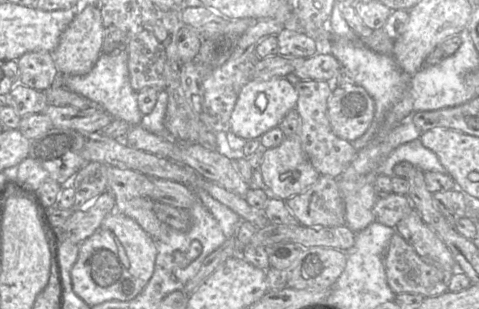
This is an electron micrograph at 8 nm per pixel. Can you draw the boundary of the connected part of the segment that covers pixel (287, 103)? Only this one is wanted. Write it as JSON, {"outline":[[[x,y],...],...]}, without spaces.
{"outline":[[[287,78],[267,81],[250,79],[241,89],[230,117],[230,129],[245,140],[260,139],[267,131],[277,127],[289,111],[296,107],[298,93]]]}

